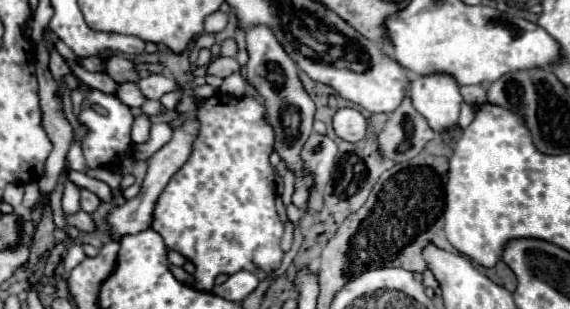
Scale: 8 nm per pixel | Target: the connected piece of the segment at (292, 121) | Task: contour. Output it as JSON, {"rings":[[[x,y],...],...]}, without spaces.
{"rings":[[[256,25],[248,29],[246,33],[246,47],[250,53],[248,65],[246,65],[246,79],[248,83],[260,93],[264,99],[264,107],[270,115],[270,123],[276,131],[276,143],[274,149],[280,153],[282,159],[288,161],[288,167],[296,173],[296,193],[292,197],[292,203],[300,209],[306,207],[310,177],[302,177],[302,161],[298,161],[298,153],[302,145],[306,143],[306,137],[312,133],[312,121],[314,121],[314,101],[308,97],[308,93],[302,89],[302,83],[298,81],[298,67],[292,61],[292,57],[282,49],[280,41],[266,25]]]}

